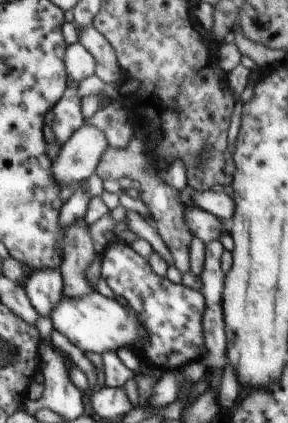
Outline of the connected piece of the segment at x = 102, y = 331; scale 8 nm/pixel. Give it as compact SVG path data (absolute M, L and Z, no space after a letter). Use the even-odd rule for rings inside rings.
M97 291L78 299L63 296L60 305L52 312L50 318L54 329L64 334L65 339L70 340L84 353L102 354L108 351L117 353L120 348L127 348L138 357L136 352L149 338L147 329L131 307L124 308L116 299L104 297Z

